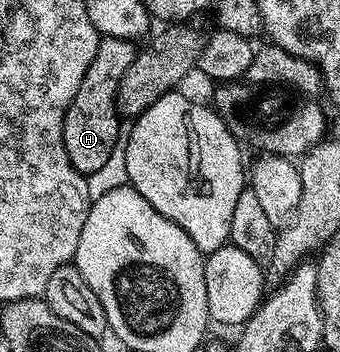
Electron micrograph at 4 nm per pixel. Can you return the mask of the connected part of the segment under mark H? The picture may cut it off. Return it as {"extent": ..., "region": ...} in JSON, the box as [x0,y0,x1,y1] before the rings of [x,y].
{"extent":[64,37,137,176],"region":[[[101,37],[98,52],[90,68],[86,68],[82,84],[78,84],[74,109],[68,110],[64,117],[64,147],[70,164],[79,174],[87,176],[102,168],[114,152],[116,142],[122,138],[122,118],[116,109],[116,93],[137,53],[135,41]]]}

